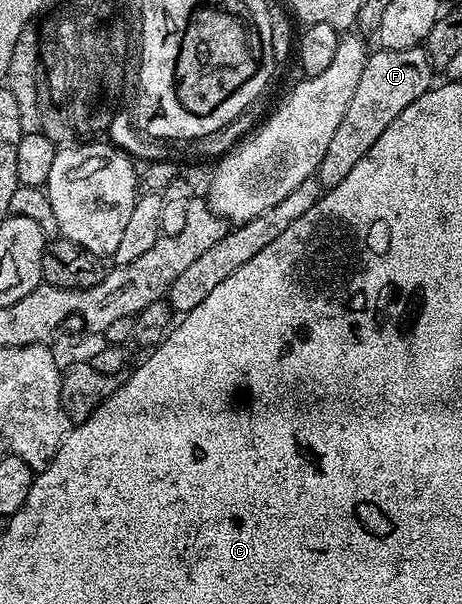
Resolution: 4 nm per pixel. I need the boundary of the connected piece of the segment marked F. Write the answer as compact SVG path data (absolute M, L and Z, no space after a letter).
M422 47L391 51L377 50L371 50L367 54L366 64L360 73L360 81L356 85L356 93L352 93L352 101L348 101L348 109L344 109L344 118L340 121L340 126L337 127L328 145L328 153L324 153L324 161L320 161L318 166L316 178L323 188L329 189L340 185L340 181L344 181L344 177L348 177L350 170L356 166L356 161L360 161L360 157L364 157L364 153L368 153L368 149L376 145L376 141L384 134L384 129L388 129L388 125L392 125L392 121L396 121L396 117L400 117L400 113L404 113L404 109L412 105L412 101L424 97L424 93L430 90L435 82L435 68L431 64L430 56Z

